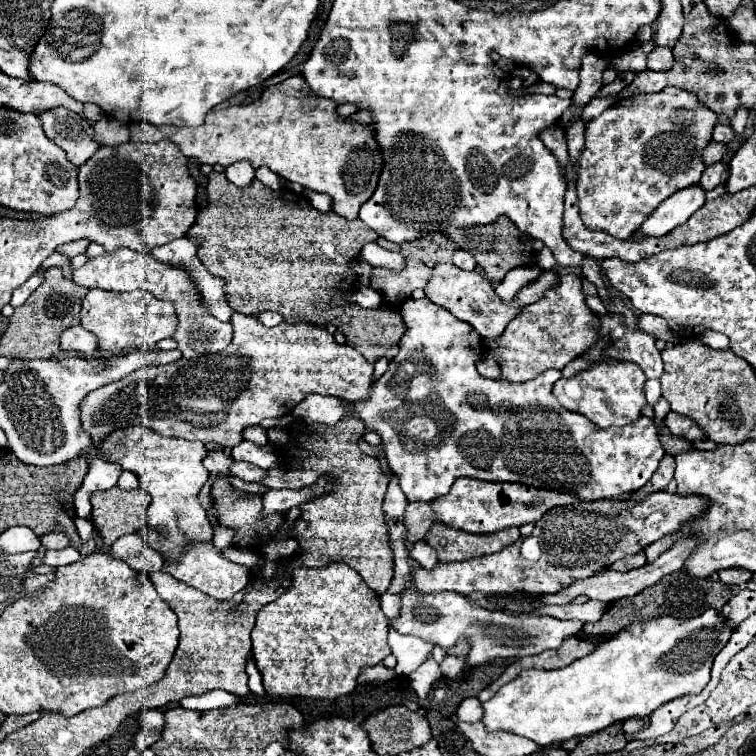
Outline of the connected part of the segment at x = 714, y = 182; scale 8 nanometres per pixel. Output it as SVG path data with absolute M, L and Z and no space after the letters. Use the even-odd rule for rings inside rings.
M723 164L707 166L707 170L705 170L705 172L703 172L703 176L701 176L699 186L701 186L705 192L707 192L707 190L717 188L717 186L723 182L723 172L725 172L725 166L723 166Z

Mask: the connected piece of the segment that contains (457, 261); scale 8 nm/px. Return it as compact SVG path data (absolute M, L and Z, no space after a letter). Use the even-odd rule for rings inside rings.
M457 250L453 254L453 264L459 266L459 268L463 268L463 270L475 270L475 266L477 266L475 258L469 252L465 252L465 250Z

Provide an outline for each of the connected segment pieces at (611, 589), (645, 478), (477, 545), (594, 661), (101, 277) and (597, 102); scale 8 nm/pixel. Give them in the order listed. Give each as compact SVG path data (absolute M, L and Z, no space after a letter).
M685 538L685 540L677 542L671 550L663 552L657 560L649 562L649 564L643 566L643 568L629 570L629 572L625 572L625 574L621 574L621 572L617 572L617 570L613 570L613 568L607 568L605 572L601 572L601 574L597 574L597 576L591 576L591 578L585 578L585 580L579 580L577 584L561 590L561 592L557 592L557 594L541 596L541 598L535 600L535 604L537 604L537 606L539 606L539 604L569 604L569 602L571 602L575 596L579 596L579 594L585 594L587 598L593 598L593 600L601 600L601 602L605 602L605 604L611 604L613 600L619 600L619 598L625 598L625 596L635 596L635 594L641 592L643 588L649 588L651 584L655 584L655 582L661 580L663 576L667 576L669 572L681 570L683 562L689 558L689 554L693 552L695 544L697 544L697 540Z
M409 298L403 304L401 316L407 332L401 338L397 358L389 362L385 376L373 382L369 400L353 404L365 426L383 438L389 468L399 478L401 490L409 502L441 498L461 476L559 490L575 494L581 500L619 498L649 482L665 456L651 418L643 416L637 424L603 430L581 414L565 412L555 396L545 394L539 376L521 384L483 378L476 368L477 361L485 354L481 336L441 306L433 304L433 314L425 312L423 304L427 302L427 298Z
M435 522L425 536L425 542L437 550L439 562L463 562L485 554L495 554L497 550L515 544L519 538L521 534L517 526L505 528L503 532L473 536L469 532L461 532L447 524Z
M709 608L701 616L685 620L673 616L661 616L657 620L635 620L609 640L597 644L593 652L565 668L521 672L521 676L505 684L489 702L483 704L483 724L491 732L513 732L533 740L537 746L547 746L575 736L595 734L615 722L633 716L651 716L653 710L657 710L661 704L685 694L699 694L701 688L707 686L713 658L727 644L731 632L733 628L725 618L721 620L721 612L715 608Z
M119 248L113 254L103 254L101 258L93 258L85 262L79 270L73 272L73 282L85 288L103 288L103 290L115 290L115 292L131 292L131 290L145 290L159 300L169 300L175 304L175 312L179 318L177 330L173 338L179 344L179 350L185 358L201 356L201 354L213 354L221 352L233 338L231 322L219 322L203 304L203 296L197 290L195 282L189 278L187 270L181 266L171 266L165 262L159 262L149 252L137 252Z
M613 94L613 96L605 96L605 98L593 98L593 100L585 106L585 110L583 110L583 120L587 122L587 120L599 116L599 114L601 114L603 110L607 110L609 106L613 106L613 104L615 104L613 98L617 98L617 96Z

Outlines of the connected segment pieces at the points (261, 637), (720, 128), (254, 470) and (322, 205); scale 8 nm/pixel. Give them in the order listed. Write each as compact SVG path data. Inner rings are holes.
M331 564L329 568L317 568L317 572L309 572L305 568L299 568L297 572L297 580L293 580L293 588L289 588L289 592L281 594L275 602L267 604L265 608L261 608L261 612L257 614L257 622L255 628L251 632L253 638L253 660L257 670L263 676L263 688L267 692L267 696L277 696L277 698L327 698L327 700L335 700L337 696L343 694L351 694L357 686L357 676L361 672L361 668L365 666L375 666L379 662L383 662L383 658L387 654L391 654L391 648L387 644L387 618L379 608L379 596L375 592L369 592L369 586L361 580L361 576L357 576L357 572L353 572L353 568L349 568L347 564Z
M717 124L715 132L713 132L713 140L715 140L715 142L725 142L725 144L729 144L729 142L735 140L735 130L733 130L729 124Z
M233 460L231 474L241 478L241 480L245 480L245 482L257 482L257 480L261 480L261 476L265 476L265 470L259 468L259 466L253 466L249 462L237 462L237 460Z
M311 190L306 192L309 192L307 198L315 210L319 210L319 212L331 212L333 210L333 198L329 198L327 194L321 194L321 192Z

